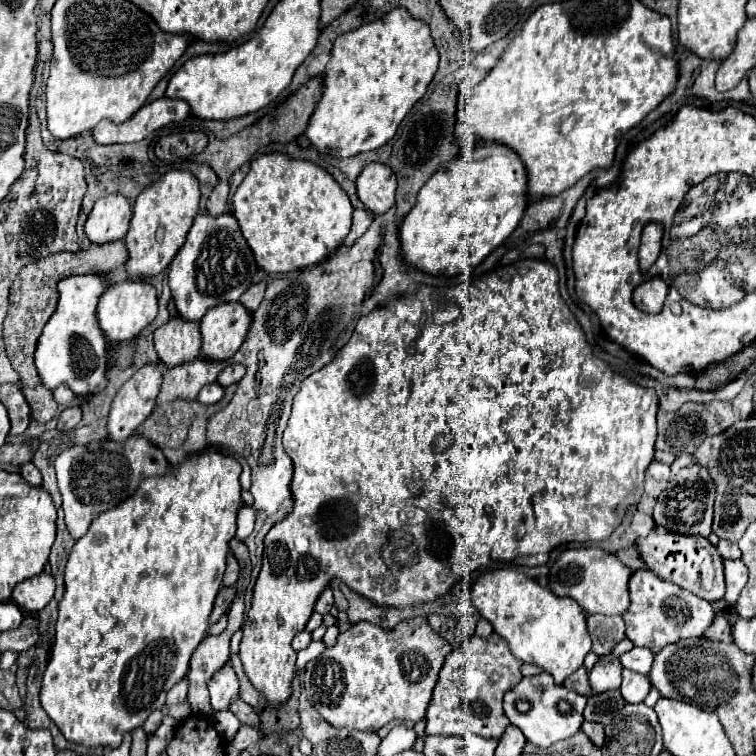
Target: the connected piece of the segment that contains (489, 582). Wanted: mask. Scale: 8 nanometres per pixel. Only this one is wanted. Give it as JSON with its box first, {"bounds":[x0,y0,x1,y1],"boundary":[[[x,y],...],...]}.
{"bounds":[471,569,591,683],"boundary":[[[493,569],[483,573],[471,587],[471,599],[481,617],[491,621],[493,631],[509,643],[515,657],[539,665],[545,673],[551,673],[557,683],[563,683],[563,679],[577,671],[591,651],[587,615],[583,615],[579,603],[567,597],[555,597],[553,591],[523,571]]]}

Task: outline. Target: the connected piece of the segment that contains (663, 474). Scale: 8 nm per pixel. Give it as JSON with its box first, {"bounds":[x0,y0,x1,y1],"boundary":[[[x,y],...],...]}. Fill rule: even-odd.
{"bounds":[649,461,671,481],"boundary":[[[652,461],[649,465],[649,473],[658,481],[667,481],[671,476],[670,465],[661,461]]]}

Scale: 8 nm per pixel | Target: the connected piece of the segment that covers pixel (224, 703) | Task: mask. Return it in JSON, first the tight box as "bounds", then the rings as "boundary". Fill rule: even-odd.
{"bounds":[209,663,239,711],"boundary":[[[227,663],[213,675],[213,679],[209,681],[209,695],[211,695],[211,705],[216,711],[226,710],[231,701],[239,697],[239,679],[231,663]]]}

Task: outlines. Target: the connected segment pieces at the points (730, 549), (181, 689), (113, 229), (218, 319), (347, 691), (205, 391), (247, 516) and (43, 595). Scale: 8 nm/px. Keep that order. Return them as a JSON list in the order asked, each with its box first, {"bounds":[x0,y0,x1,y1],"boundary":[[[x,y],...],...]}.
[{"bounds":[717,539,741,559],"boundary":[[[721,539],[721,541],[719,541],[717,551],[719,551],[719,555],[721,555],[723,559],[741,559],[741,551],[739,551],[739,547],[737,547],[735,543],[727,541],[727,539]]]},{"bounds":[167,680,188,707],"boundary":[[[188,680],[179,681],[175,687],[171,687],[171,691],[167,693],[167,707],[177,705],[177,703],[185,703],[188,693]]]},{"bounds":[85,193,133,243],"boundary":[[[115,193],[101,197],[95,201],[87,221],[85,221],[85,235],[91,243],[107,243],[107,241],[119,241],[129,231],[129,221],[133,217],[131,203]]]},{"bounds":[201,303,251,361],"boundary":[[[221,303],[205,313],[201,323],[201,351],[213,361],[231,359],[251,325],[251,313],[241,303]]]},{"bounds":[305,617,453,731],"boundary":[[[411,617],[395,625],[393,629],[383,629],[379,625],[371,625],[367,621],[351,625],[337,637],[337,645],[325,649],[317,659],[309,661],[305,667],[305,691],[309,703],[327,719],[333,727],[361,729],[361,731],[379,731],[393,719],[409,719],[413,723],[425,717],[429,707],[433,687],[439,679],[439,671],[443,667],[445,657],[453,651],[453,647],[439,637],[425,617]]]},{"bounds":[197,383,223,405],"boundary":[[[211,383],[211,385],[207,385],[207,387],[203,387],[199,391],[197,401],[199,403],[205,403],[205,405],[211,405],[211,403],[221,401],[221,397],[223,397],[223,387],[219,383]]]},{"bounds":[237,507,255,541],"boundary":[[[241,507],[237,513],[237,539],[245,541],[249,537],[249,533],[253,531],[255,525],[255,511],[253,507]]]},{"bounds":[13,573,55,613],"boundary":[[[41,573],[41,575],[35,575],[35,577],[19,583],[19,587],[15,587],[15,591],[13,591],[13,601],[23,611],[37,613],[53,599],[53,593],[55,593],[53,577],[47,573]]]}]

